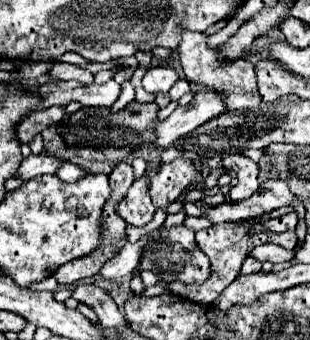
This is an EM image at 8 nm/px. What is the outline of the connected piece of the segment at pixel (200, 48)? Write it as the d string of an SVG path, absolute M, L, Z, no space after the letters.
M182 29L182 39L178 45L178 55L180 55L180 63L184 69L184 75L188 81L194 81L200 85L200 89L216 89L224 93L224 101L226 101L226 109L234 111L234 109L252 109L254 105L260 105L262 101L258 87L256 87L256 71L254 65L246 59L220 59L220 47L210 49L208 47L208 33L198 33L198 31L190 31L190 29Z

